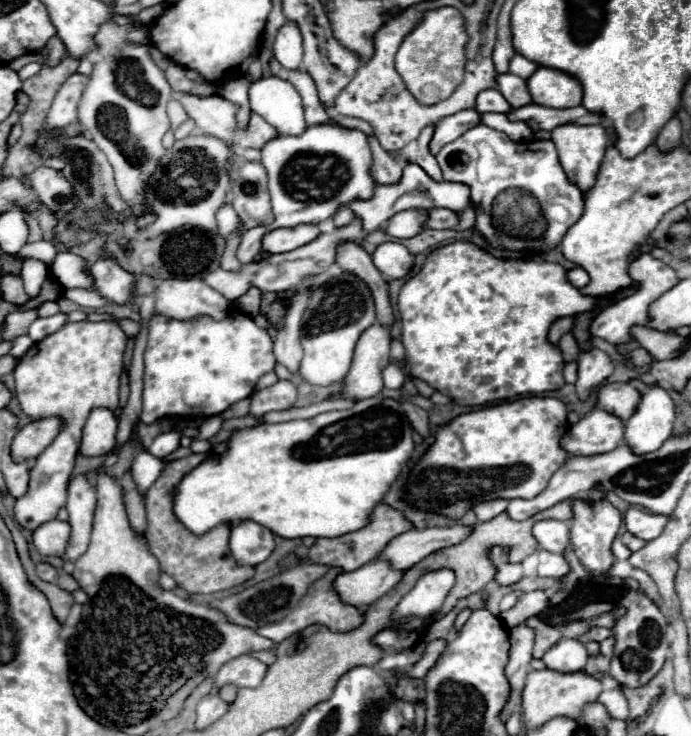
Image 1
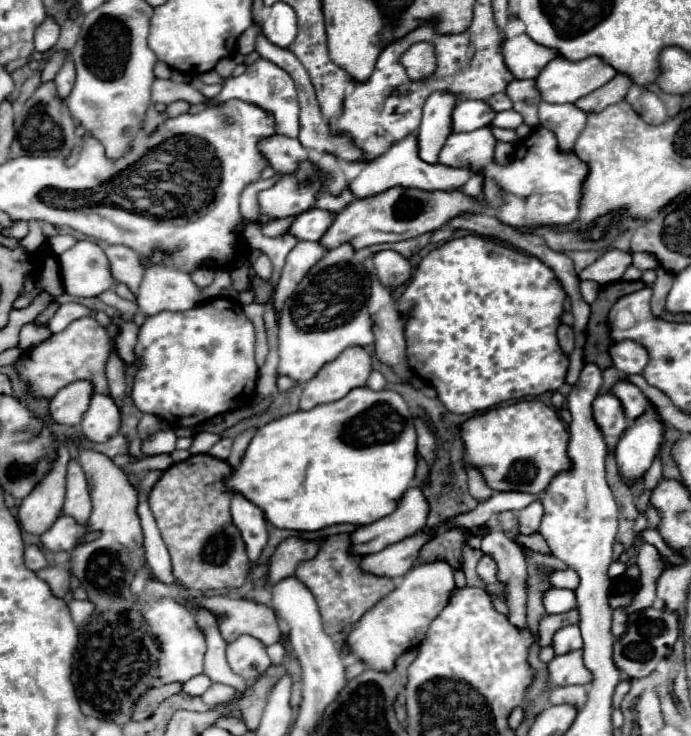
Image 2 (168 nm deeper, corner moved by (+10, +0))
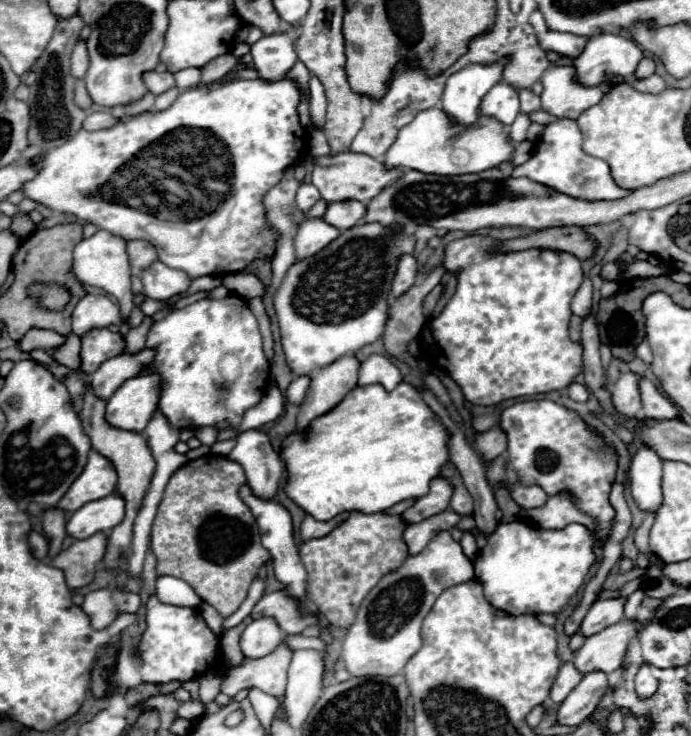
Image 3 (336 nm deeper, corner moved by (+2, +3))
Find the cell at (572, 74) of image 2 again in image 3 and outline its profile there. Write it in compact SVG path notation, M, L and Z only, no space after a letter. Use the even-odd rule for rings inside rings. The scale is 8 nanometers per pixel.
M602 33L592 37L584 51L572 61L576 67L576 81L584 83L586 87L596 87L602 83L608 83L614 77L622 77L624 81L630 79L630 75L634 73L636 65L642 59L642 51L636 47L636 43L624 35L618 33Z

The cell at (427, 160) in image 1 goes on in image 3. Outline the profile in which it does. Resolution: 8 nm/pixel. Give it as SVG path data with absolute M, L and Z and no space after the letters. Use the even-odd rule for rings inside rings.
M506 59L494 65L470 65L454 73L442 93L442 111L462 127L478 123L478 105L482 97L502 79Z

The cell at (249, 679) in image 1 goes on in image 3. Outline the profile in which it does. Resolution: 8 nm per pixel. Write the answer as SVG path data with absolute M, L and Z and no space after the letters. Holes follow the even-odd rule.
M254 619L246 625L240 637L240 649L246 659L262 659L264 655L270 655L282 643L284 637L286 633L276 625L274 619Z

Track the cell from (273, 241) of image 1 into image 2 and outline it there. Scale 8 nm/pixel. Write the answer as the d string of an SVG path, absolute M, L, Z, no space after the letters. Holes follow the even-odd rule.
M312 208L300 214L288 232L294 234L298 240L320 240L334 222L334 218L336 218L334 212Z

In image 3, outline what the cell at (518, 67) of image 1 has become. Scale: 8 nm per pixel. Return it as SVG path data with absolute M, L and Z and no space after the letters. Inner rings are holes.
M534 11L534 13L530 15L530 23L534 25L536 35L544 41L542 47L544 47L546 51L554 51L554 53L558 53L558 55L562 55L562 57L574 59L574 57L584 49L584 45L586 45L586 41L588 41L588 37L576 37L576 35L572 35L572 33L550 31L550 29L546 27L544 17L542 17L540 11Z

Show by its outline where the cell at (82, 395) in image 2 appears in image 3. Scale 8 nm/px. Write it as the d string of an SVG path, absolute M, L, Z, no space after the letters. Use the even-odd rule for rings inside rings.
M142 349L136 355L122 353L122 355L114 357L114 359L104 361L98 367L98 371L88 375L88 385L92 387L92 393L98 399L106 401L126 379L136 377L142 371L142 367L150 365L152 357L154 357L152 349Z

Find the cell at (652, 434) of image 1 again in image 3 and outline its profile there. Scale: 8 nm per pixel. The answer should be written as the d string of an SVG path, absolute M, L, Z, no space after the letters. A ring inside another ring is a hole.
M638 445L638 451L632 455L628 469L632 497L642 511L656 511L662 505L660 477L662 477L662 459L650 447Z

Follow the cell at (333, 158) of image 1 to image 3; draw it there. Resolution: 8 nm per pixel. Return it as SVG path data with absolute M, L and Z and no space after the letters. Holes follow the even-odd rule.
M302 183L302 185L298 187L298 193L296 193L296 207L298 207L300 211L306 211L306 209L310 209L318 199L320 199L318 189L316 189L314 185Z

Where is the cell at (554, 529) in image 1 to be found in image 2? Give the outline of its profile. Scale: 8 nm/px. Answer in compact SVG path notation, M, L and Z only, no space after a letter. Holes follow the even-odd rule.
M538 500L528 504L526 508L518 510L516 512L516 522L520 526L520 534L534 534L534 532L538 532L542 516L544 516L544 510L542 510L542 504Z

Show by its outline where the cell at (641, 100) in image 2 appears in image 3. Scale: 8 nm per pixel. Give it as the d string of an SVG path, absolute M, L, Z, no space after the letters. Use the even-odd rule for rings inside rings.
M650 75L650 77L646 77L646 79L630 77L628 83L630 83L632 87L636 87L638 91L646 91L646 93L654 93L654 95L658 95L658 93L664 91L664 87L666 87L666 83L664 83L664 79L662 79L660 75Z

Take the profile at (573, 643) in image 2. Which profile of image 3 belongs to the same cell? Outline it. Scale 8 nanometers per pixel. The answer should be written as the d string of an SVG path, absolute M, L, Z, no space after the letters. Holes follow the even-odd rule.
M624 599L594 601L594 605L590 607L588 615L584 617L584 621L580 625L580 633L584 637L590 637L590 635L596 635L596 633L604 631L606 627L622 621L624 619L622 605L624 605Z

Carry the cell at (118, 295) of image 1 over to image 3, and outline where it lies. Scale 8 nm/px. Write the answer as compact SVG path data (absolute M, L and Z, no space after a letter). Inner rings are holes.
M128 241L126 249L128 249L130 265L134 271L144 271L158 259L156 249L148 241Z

